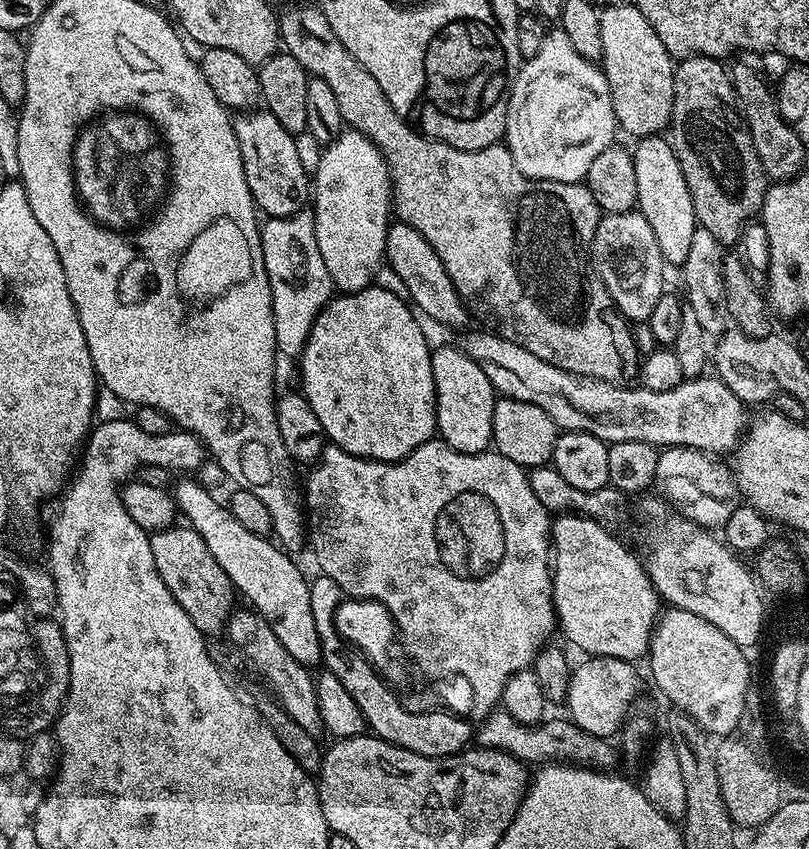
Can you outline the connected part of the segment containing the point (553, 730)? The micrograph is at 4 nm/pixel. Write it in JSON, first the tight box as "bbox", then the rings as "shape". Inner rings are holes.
{"bbox":[474,710,618,770],"shape":[[[493,710],[479,725],[474,740],[479,747],[497,748],[532,766],[540,766],[545,762],[563,762],[597,770],[615,769],[612,767],[615,766],[616,760],[618,764],[618,752],[613,745],[613,749],[608,745],[611,743],[607,739],[582,730],[572,723],[571,719],[563,719],[548,718],[535,726],[529,726],[517,722],[509,712]]]}

